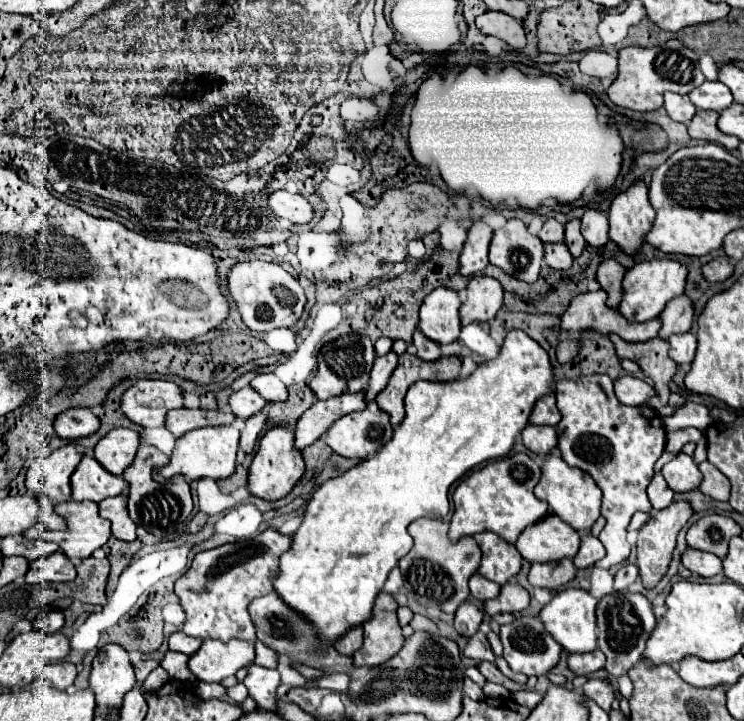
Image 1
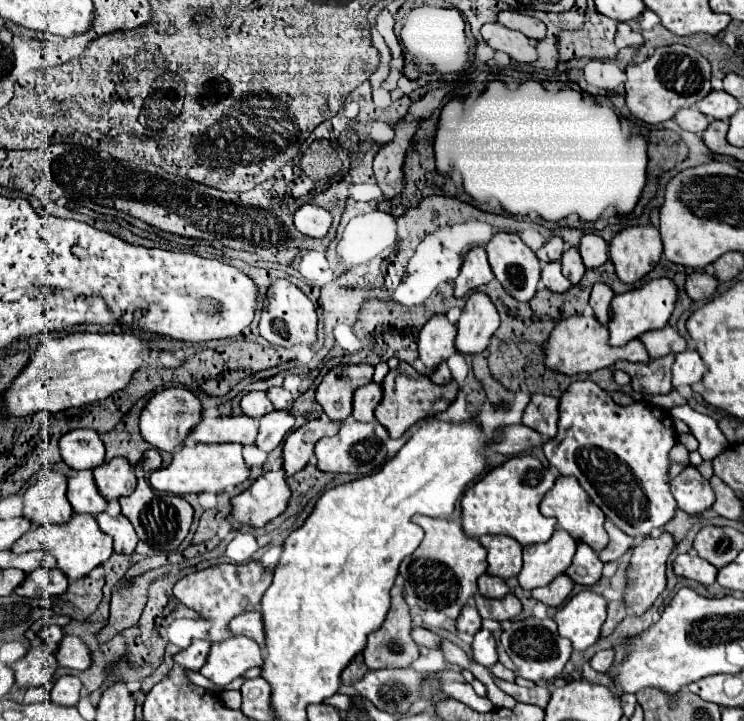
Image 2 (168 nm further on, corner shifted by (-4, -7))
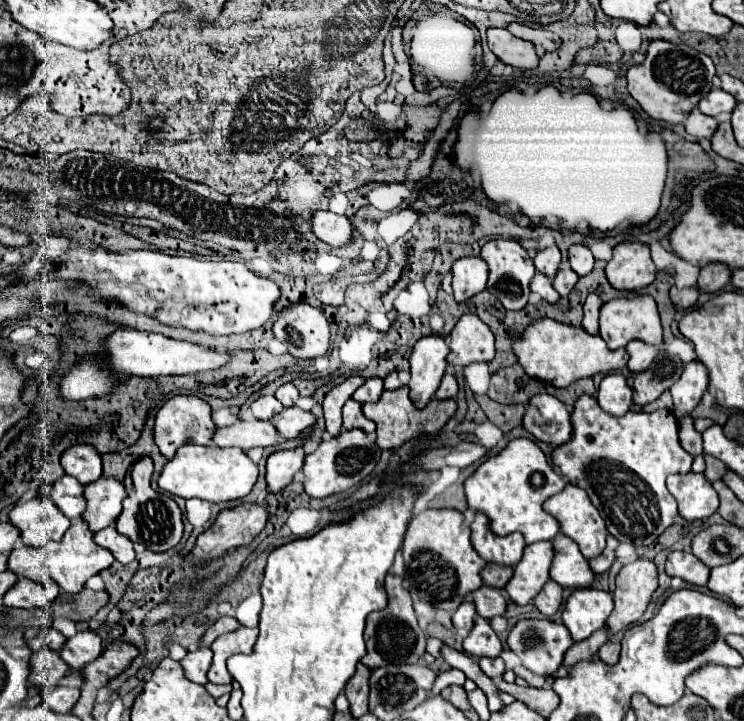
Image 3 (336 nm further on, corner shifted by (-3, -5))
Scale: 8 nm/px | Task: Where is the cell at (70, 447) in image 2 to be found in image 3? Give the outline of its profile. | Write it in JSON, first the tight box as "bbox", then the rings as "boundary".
{"bbox":[60,444,102,484],"boundary":[[[90,444],[70,446],[62,454],[60,462],[62,462],[62,468],[66,470],[66,474],[74,476],[82,484],[94,482],[102,476],[102,458],[100,458],[98,450]]]}

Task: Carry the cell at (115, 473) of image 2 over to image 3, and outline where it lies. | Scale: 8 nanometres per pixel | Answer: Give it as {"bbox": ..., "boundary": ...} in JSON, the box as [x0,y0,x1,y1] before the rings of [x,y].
{"bbox":[82,476,126,532],"boundary":[[[102,476],[84,488],[84,496],[88,500],[88,508],[82,518],[90,524],[92,532],[98,532],[116,522],[118,514],[122,512],[126,488],[122,480],[114,476]]]}

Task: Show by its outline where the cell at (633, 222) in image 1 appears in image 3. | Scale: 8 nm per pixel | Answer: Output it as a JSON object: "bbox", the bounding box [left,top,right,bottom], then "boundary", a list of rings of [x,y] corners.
{"bbox":[606,242,656,290],"boundary":[[[620,242],[612,260],[606,264],[608,282],[616,290],[640,290],[654,282],[656,266],[650,258],[650,246],[642,242]]]}

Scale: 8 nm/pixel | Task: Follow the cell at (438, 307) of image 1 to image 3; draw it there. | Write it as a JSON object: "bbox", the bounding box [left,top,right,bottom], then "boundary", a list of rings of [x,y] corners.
{"bbox":[410,334,450,408],"boundary":[[[430,334],[422,336],[410,354],[410,400],[422,408],[438,390],[440,380],[446,372],[446,356],[450,346],[444,336]]]}

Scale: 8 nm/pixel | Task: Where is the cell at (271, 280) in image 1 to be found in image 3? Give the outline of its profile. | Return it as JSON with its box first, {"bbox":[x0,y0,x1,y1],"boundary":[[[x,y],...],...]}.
{"bbox":[272,302,330,358],"boundary":[[[292,302],[278,312],[272,332],[274,338],[288,344],[288,352],[296,358],[318,358],[330,348],[328,320],[306,302]]]}

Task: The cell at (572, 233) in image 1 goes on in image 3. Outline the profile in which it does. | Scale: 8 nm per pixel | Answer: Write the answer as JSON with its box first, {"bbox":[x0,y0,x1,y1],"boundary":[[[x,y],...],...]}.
{"bbox":[554,266,578,296],"boundary":[[[562,266],[554,276],[554,288],[560,292],[560,296],[566,296],[576,282],[578,282],[578,274],[570,266]]]}

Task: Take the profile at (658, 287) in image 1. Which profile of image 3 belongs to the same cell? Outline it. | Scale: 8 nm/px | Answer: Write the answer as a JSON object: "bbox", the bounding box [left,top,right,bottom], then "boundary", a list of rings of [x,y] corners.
{"bbox":[600,294,662,350],"boundary":[[[636,294],[632,298],[616,298],[600,308],[600,336],[610,350],[624,348],[630,340],[644,340],[650,344],[662,342],[662,324],[658,316],[656,300],[650,294]]]}

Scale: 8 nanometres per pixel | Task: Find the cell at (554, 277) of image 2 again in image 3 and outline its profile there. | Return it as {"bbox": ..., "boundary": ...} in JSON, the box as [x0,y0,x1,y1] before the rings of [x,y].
{"bbox":[532,272,560,304],"boundary":[[[540,272],[532,278],[532,292],[538,292],[546,302],[550,302],[550,304],[556,304],[558,300],[560,300],[560,294],[556,294],[554,292],[554,286],[552,286],[552,278],[548,278],[548,276],[542,276]]]}

